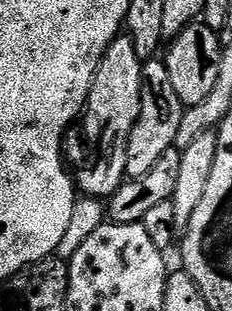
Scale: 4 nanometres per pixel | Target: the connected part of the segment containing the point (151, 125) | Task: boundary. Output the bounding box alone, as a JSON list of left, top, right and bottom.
[127,60,184,178]

